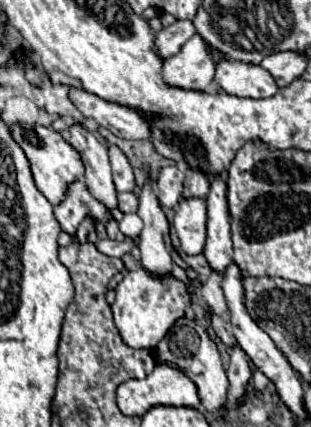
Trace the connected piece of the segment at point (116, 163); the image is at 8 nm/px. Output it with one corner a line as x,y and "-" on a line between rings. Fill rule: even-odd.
116,145
108,147
108,155
110,155
110,163
112,163
116,191
132,191
134,189
134,173
130,169
130,163
126,161
126,155

